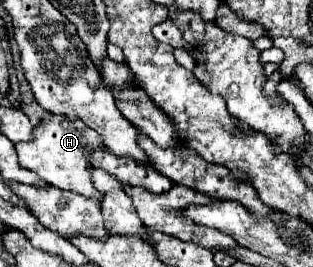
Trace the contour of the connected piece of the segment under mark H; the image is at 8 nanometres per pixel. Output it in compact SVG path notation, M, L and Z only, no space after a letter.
M50 116L50 118L42 120L34 128L34 136L30 142L16 144L18 162L24 168L34 170L50 186L70 190L70 192L82 194L86 198L100 200L102 192L98 192L92 184L92 174L90 174L92 166L88 160L88 156L96 148L106 148L106 146L102 142L102 138L98 138L98 134L94 134L94 130L90 130L82 120L70 120L70 118L62 118L62 116Z

